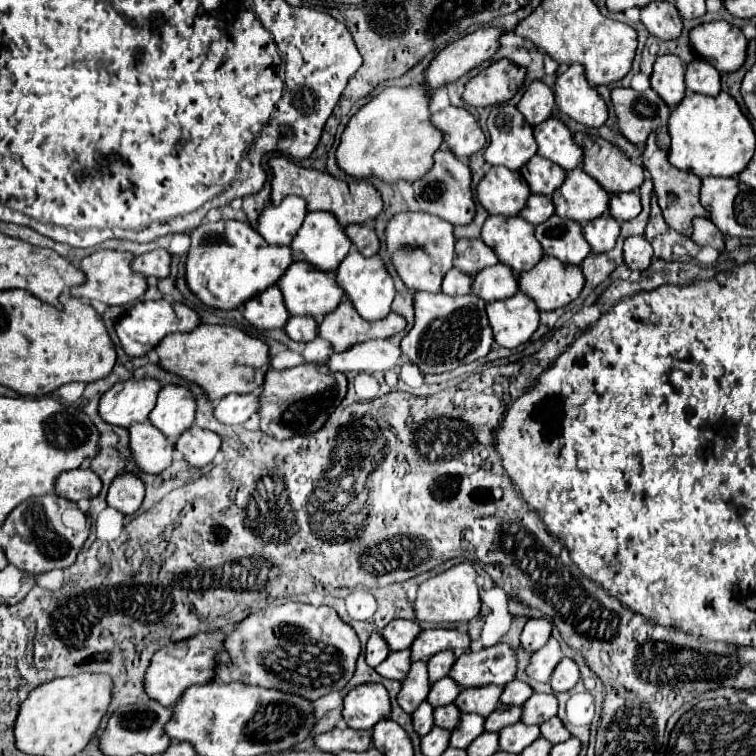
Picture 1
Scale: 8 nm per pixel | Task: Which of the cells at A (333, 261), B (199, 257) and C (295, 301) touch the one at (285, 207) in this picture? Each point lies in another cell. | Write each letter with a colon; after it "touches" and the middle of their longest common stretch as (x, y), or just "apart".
A: touches (298, 228)
B: touches (267, 242)
C: apart

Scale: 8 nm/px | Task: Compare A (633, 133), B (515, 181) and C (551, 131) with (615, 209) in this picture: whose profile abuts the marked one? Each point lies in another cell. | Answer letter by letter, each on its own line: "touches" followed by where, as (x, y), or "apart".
A: apart
B: apart
C: apart

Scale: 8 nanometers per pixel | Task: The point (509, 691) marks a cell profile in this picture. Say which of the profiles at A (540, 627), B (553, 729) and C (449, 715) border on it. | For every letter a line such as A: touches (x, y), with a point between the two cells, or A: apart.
A: apart
B: apart
C: apart

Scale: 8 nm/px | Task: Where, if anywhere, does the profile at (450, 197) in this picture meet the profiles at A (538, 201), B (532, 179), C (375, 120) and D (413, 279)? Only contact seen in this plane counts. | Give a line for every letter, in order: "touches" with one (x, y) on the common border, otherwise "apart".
A: apart
B: apart
C: touches (431, 165)
D: touches (437, 216)

